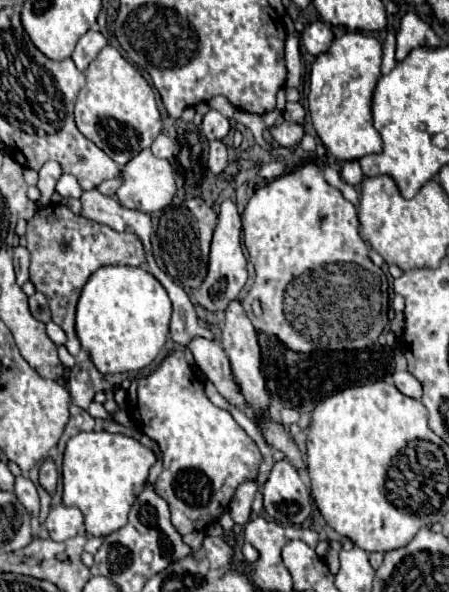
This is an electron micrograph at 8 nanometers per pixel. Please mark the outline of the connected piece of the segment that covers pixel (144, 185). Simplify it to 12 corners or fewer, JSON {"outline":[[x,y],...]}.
{"outline":[[151,149],[123,167],[117,199],[127,209],[165,209],[177,187]]}

